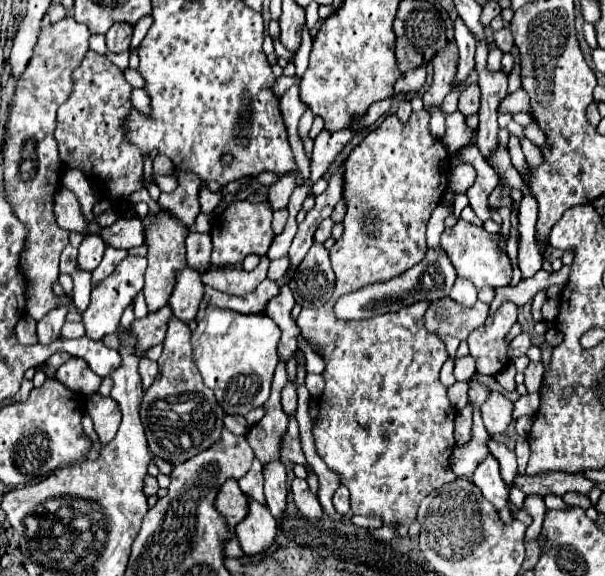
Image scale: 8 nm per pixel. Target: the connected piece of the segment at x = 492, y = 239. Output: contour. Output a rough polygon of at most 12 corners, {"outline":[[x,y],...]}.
{"outline":[[457,220],[441,246],[477,290],[507,286],[513,266],[499,234]]}

